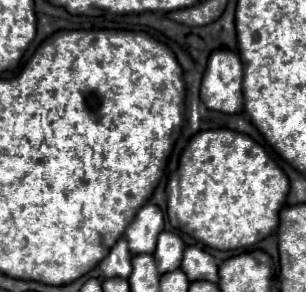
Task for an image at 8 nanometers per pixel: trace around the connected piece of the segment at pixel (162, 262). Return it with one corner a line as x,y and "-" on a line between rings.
162,232
158,246
156,246
156,266
160,274
172,272
176,268
180,268
180,260
182,260
182,252
184,252
184,242
178,234
174,232

